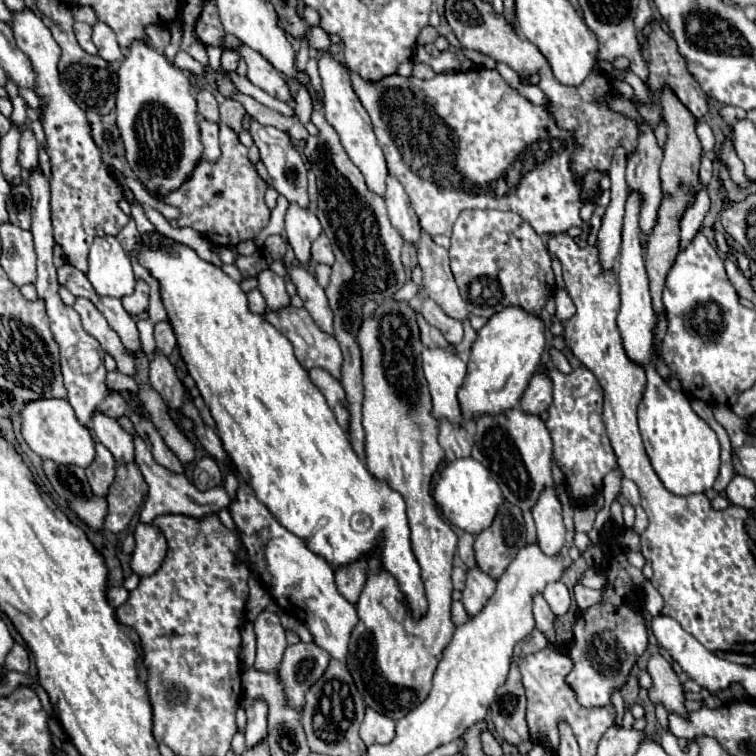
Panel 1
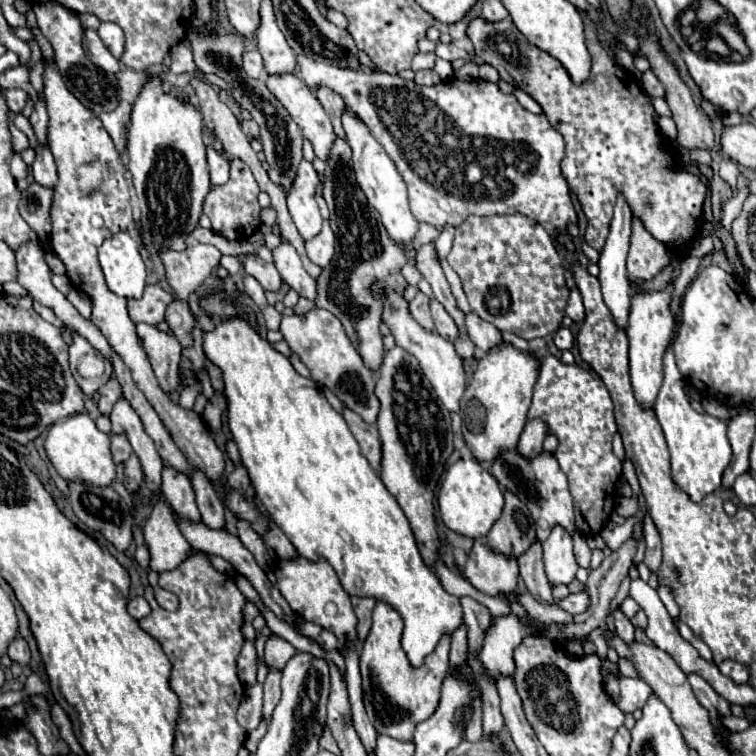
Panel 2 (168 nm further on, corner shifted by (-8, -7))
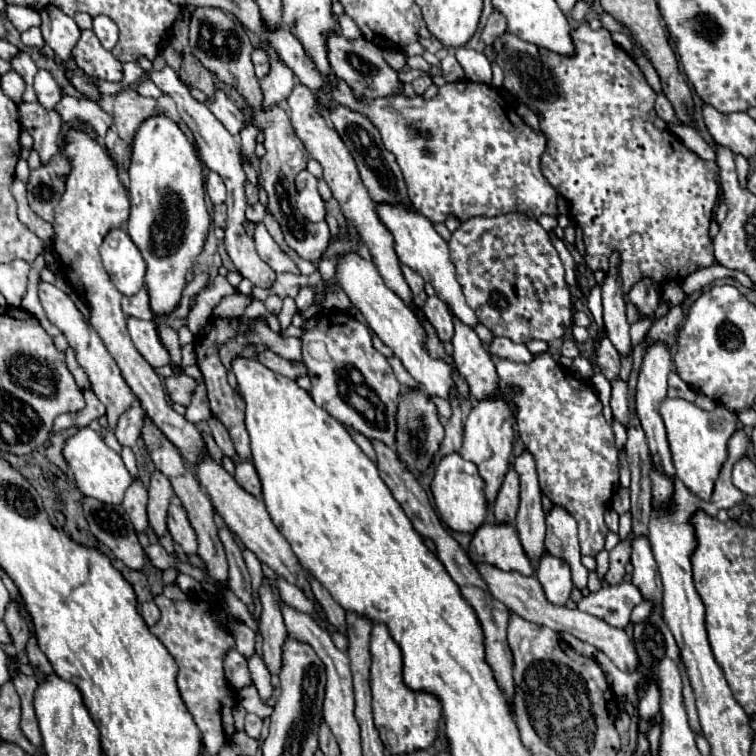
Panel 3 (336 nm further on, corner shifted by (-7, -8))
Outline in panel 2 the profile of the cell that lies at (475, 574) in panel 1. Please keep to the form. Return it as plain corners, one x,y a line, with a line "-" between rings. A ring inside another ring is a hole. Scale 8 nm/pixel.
480,541
474,543
462,573
478,591
490,597
508,595
518,587
516,561
494,553

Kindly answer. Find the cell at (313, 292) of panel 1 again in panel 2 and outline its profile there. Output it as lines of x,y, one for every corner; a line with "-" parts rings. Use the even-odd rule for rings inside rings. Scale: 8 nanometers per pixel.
282,243
272,251
274,265
280,271
282,279
300,295
310,301
316,301
316,281
306,273
296,249
288,243

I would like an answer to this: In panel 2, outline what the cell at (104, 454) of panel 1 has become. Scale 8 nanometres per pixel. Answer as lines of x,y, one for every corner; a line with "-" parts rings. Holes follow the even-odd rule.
112,435
112,459
114,463
122,463
132,455
132,447
124,435

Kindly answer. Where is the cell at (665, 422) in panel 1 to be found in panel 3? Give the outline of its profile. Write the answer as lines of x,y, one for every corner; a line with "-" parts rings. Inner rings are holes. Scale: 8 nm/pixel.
665,398
659,414
667,428
667,438
673,454
673,464
679,480
701,500
711,500
715,478
723,462
727,460
727,440
737,428
737,416
725,406
717,406
713,412
705,412
695,404
681,398

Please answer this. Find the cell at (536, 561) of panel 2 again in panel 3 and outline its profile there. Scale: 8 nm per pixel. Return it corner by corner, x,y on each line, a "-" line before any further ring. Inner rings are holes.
527,450
519,458
515,458
515,470
521,476
521,506
515,526
519,530
519,538
527,556
537,564
537,560
545,552
545,514
541,508
541,490
535,462

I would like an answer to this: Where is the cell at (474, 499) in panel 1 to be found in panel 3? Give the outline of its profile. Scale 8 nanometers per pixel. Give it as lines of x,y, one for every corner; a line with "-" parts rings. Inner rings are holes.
449,454
439,462
431,480
431,492
441,520
451,530
473,534
485,522
487,500
483,496
483,480
477,472
477,466
473,462
463,460
459,454

